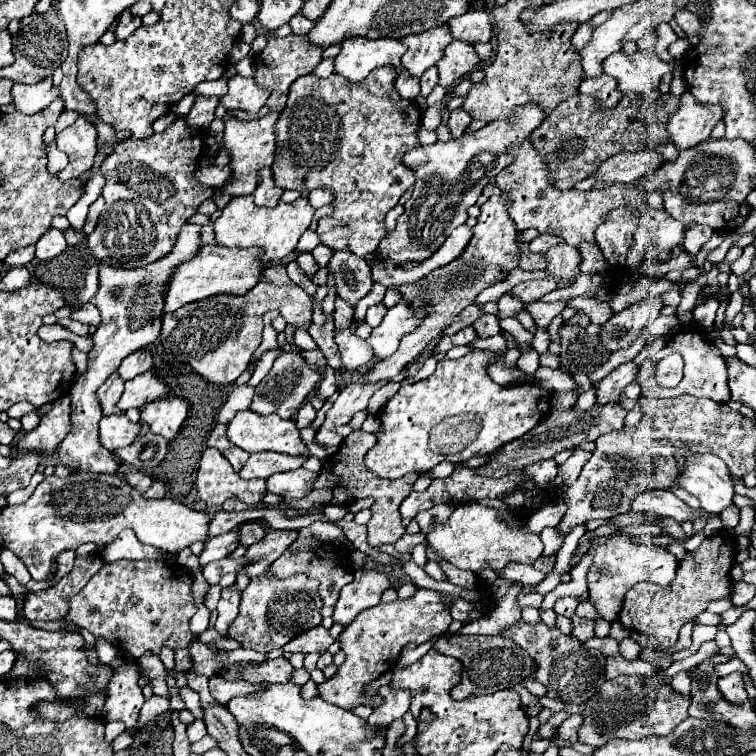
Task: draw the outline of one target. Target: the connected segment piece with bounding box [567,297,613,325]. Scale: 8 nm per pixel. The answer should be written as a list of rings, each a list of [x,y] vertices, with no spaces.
[[[571,297],[571,299],[567,299],[567,307],[573,307],[573,309],[583,311],[585,315],[589,315],[591,323],[595,323],[595,325],[603,325],[613,315],[611,307],[605,301],[593,303],[587,297]]]

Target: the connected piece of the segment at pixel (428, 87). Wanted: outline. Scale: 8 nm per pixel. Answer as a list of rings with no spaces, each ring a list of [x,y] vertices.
[[[431,67],[421,75],[421,95],[427,97],[435,85],[437,85],[437,67]]]

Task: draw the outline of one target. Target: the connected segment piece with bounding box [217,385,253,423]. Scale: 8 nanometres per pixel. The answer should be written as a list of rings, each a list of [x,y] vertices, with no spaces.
[[[239,385],[239,387],[235,387],[235,389],[231,391],[229,399],[225,401],[225,405],[221,407],[217,421],[219,421],[219,423],[229,423],[237,411],[249,409],[251,397],[253,397],[253,387],[249,387],[249,385]]]

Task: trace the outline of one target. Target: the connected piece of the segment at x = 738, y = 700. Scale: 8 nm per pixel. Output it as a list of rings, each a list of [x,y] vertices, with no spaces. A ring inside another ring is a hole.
[[[731,673],[727,677],[721,677],[717,687],[719,687],[721,695],[733,705],[741,705],[747,699],[747,691],[745,691],[745,685],[743,685],[741,673]]]

